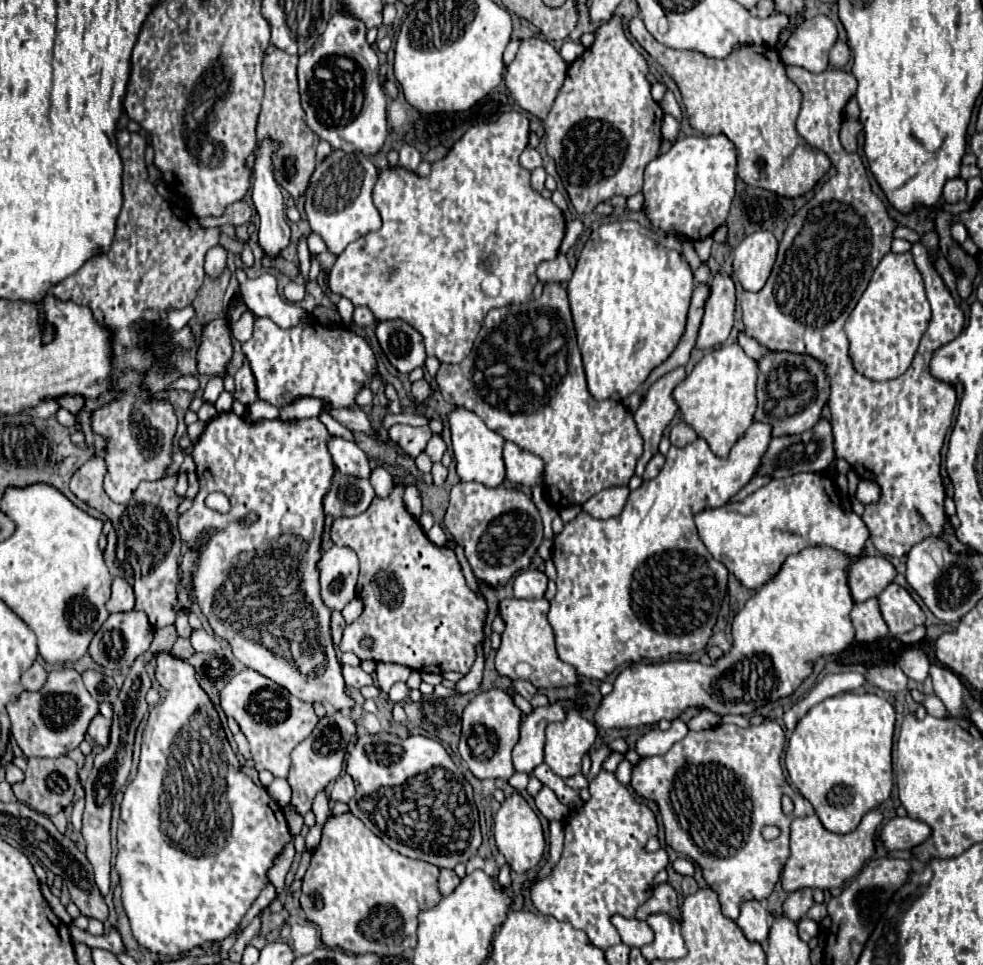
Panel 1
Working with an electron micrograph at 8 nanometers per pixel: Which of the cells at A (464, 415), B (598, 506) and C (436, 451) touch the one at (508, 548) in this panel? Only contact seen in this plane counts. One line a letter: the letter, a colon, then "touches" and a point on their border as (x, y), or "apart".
A: touches (481, 483)
B: apart
C: apart

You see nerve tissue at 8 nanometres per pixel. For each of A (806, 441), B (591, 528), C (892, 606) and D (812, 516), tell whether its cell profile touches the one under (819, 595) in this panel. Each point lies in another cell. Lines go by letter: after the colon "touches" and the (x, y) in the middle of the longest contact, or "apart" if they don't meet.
A: apart
B: touches (640, 662)
C: apart
D: touches (800, 551)

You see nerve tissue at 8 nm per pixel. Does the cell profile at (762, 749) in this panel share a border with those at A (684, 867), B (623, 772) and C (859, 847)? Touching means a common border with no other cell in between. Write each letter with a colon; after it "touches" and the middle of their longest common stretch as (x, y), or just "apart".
A: touches (689, 860)
B: touches (630, 775)
C: touches (789, 840)

